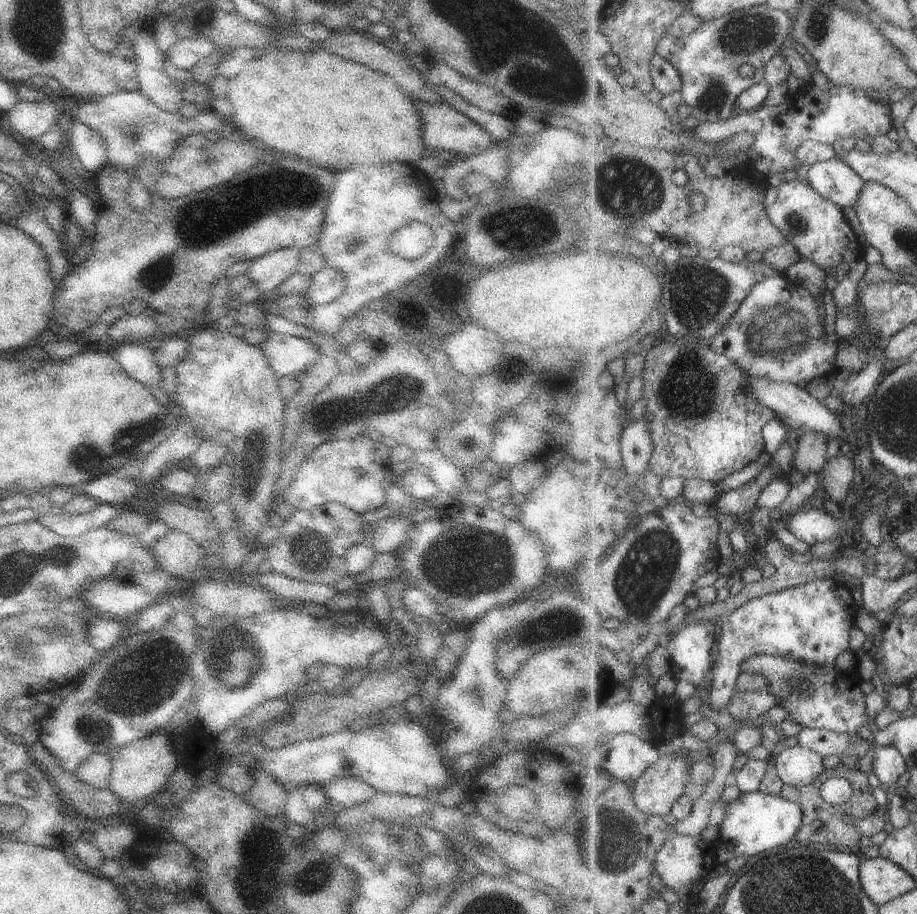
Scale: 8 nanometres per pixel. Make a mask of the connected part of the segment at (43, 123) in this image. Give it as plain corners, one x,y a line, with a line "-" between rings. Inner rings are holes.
19,101
8,112
9,123
17,134
41,142
42,136
48,132
54,122
58,122
62,114
62,108
54,102

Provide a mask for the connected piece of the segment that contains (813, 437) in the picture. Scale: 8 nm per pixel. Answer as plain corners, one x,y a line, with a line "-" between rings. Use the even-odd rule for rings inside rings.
824,432
804,433
800,442
794,445
794,467
804,474
822,471
830,458
830,439

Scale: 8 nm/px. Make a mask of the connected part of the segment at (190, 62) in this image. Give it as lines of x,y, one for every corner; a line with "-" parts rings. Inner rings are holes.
205,36
177,39
176,44
167,52
169,60
181,70
192,70
198,62
208,58
215,46

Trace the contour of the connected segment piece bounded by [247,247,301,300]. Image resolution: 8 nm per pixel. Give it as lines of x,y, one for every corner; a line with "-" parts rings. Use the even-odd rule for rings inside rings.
282,248
251,262
247,272
258,286
263,300
273,299
276,288
294,274
300,254
300,248

